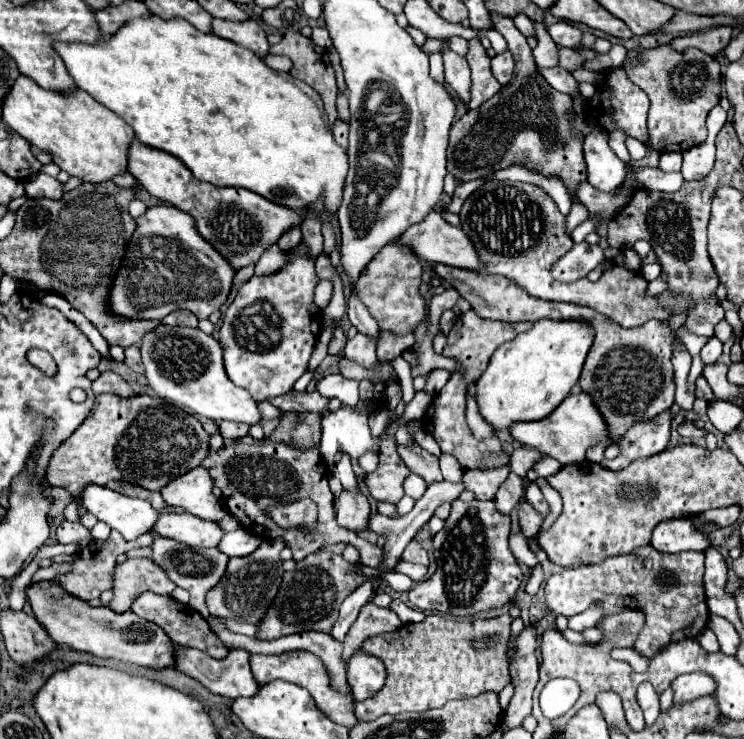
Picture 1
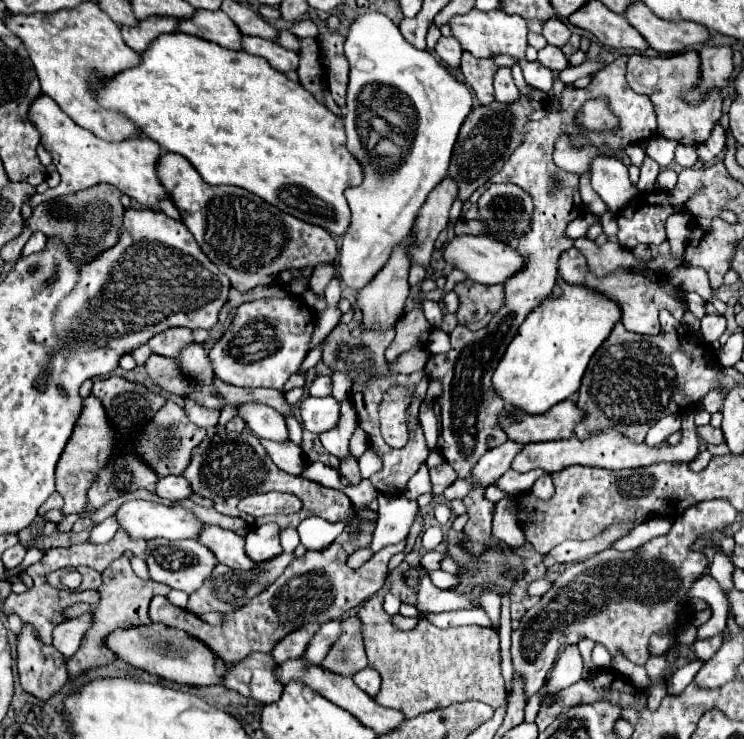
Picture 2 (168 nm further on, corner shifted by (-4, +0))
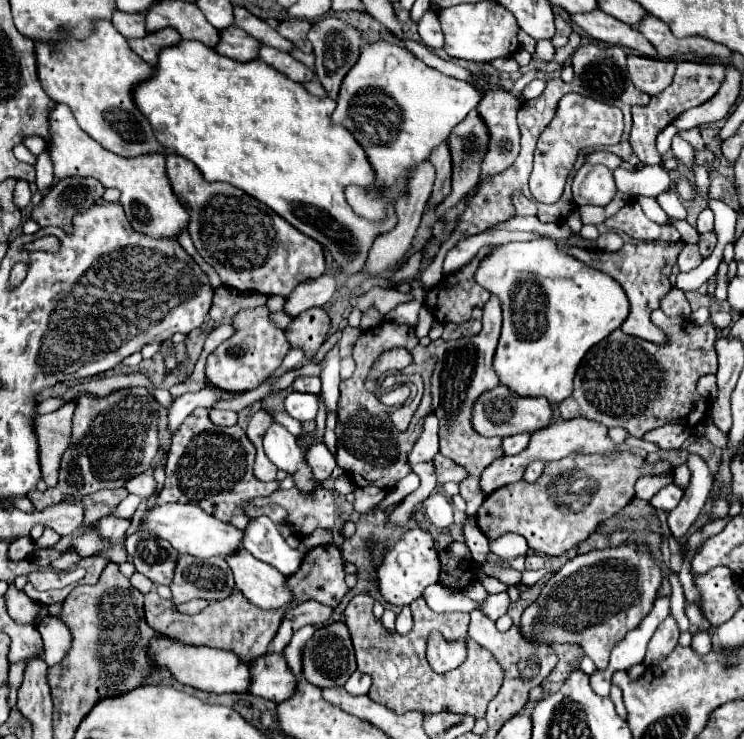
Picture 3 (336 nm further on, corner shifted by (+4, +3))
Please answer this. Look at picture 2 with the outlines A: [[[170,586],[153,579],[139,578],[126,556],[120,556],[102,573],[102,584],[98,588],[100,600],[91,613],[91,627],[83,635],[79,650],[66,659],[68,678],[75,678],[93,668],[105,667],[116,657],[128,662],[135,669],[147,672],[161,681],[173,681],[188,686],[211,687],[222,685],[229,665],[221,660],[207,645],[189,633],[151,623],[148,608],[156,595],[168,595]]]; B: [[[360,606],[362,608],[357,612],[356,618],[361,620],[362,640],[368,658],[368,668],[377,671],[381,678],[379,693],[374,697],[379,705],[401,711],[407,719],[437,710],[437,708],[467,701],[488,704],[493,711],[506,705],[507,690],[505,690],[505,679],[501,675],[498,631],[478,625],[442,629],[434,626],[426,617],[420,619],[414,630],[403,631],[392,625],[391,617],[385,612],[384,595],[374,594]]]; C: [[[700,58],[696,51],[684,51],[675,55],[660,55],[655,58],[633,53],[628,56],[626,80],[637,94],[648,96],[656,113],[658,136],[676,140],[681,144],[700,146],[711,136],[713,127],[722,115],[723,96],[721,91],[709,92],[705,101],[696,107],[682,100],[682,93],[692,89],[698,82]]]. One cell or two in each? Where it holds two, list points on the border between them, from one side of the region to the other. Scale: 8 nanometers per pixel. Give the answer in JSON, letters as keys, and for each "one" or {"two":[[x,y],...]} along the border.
{"A":{"two":[[151,623],[114,631],[105,642],[116,656]]},"B":"one","C":"one"}

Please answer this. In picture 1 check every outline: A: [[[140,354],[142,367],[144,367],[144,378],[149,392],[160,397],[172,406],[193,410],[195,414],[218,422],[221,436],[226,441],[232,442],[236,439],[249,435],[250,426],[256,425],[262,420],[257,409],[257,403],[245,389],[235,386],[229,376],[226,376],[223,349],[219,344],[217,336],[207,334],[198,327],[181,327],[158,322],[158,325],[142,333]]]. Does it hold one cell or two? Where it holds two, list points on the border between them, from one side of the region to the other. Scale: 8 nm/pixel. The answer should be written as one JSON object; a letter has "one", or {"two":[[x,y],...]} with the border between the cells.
{"A":{"two":[[218,423],[223,420],[231,420],[250,425]]}}

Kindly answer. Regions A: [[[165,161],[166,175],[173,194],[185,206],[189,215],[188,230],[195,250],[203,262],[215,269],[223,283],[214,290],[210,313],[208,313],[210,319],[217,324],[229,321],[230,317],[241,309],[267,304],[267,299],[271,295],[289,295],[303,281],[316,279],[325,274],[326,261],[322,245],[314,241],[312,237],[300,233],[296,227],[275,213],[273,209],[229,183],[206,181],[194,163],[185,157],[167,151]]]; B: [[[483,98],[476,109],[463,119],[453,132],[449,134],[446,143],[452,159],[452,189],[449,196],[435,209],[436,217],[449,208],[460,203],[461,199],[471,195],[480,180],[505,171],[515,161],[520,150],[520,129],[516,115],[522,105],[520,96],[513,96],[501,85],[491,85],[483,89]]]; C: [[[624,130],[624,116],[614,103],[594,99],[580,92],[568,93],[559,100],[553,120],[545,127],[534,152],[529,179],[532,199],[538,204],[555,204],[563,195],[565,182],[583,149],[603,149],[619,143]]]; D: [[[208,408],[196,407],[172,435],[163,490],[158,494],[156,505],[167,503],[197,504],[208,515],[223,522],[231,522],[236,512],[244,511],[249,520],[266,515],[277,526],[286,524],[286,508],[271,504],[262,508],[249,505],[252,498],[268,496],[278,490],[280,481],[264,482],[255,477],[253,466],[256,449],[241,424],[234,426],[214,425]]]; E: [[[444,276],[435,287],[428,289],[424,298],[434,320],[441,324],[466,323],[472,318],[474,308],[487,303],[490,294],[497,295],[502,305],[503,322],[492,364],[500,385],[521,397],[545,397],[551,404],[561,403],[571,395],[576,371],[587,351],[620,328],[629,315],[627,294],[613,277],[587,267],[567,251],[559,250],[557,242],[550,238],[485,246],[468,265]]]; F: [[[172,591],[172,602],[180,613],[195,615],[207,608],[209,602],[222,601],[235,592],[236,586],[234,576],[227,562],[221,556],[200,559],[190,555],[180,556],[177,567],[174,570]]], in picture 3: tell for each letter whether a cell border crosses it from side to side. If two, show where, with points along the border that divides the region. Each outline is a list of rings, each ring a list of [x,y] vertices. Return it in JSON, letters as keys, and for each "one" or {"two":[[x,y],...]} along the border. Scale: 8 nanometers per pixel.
{"A":{"two":[[222,285],[240,291],[257,291],[270,295]]},"B":{"two":[[476,109],[484,121],[489,134],[488,147],[480,164],[480,179]]},"C":"one","D":"one","E":{"two":[[492,246],[491,250],[479,262],[473,276],[489,294]]},"F":{"two":[[208,602],[202,598],[193,598],[176,606]]}}

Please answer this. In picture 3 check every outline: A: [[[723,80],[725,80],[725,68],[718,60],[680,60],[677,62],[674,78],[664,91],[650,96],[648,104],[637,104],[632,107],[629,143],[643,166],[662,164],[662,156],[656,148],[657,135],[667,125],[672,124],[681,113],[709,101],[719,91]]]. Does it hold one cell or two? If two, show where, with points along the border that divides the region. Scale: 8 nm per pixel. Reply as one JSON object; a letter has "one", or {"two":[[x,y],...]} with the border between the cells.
{"A":"one"}

